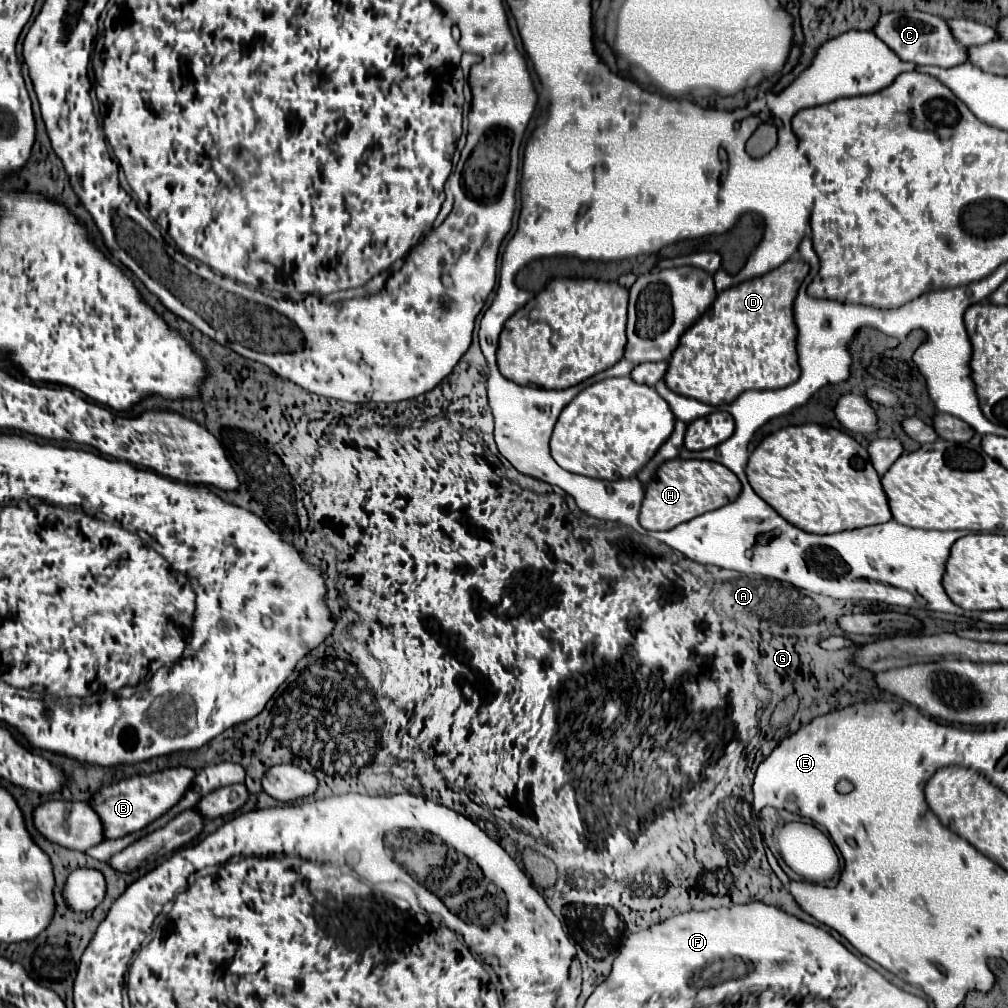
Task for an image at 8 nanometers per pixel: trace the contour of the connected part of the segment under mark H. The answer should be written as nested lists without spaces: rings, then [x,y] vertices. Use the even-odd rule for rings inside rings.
[[[674,458],[664,462],[650,484],[640,510],[640,526],[646,530],[670,530],[682,522],[688,522],[704,512],[718,510],[740,494],[742,486],[734,472],[726,466],[710,460],[682,460]]]

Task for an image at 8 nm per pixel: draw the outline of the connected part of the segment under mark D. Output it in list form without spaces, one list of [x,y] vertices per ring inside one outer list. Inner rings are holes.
[[[788,260],[770,274],[752,278],[720,292],[710,310],[704,312],[694,328],[688,328],[680,338],[680,346],[674,350],[668,372],[664,376],[666,386],[680,396],[694,398],[710,406],[722,406],[730,404],[746,390],[772,390],[796,382],[800,378],[800,364],[796,354],[798,330],[794,322],[794,300],[808,270],[810,266],[806,262]]]

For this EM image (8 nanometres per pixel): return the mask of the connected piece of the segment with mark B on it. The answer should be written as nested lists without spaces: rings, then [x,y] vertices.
[[[176,766],[164,768],[162,772],[152,772],[148,776],[138,774],[132,778],[124,778],[112,786],[100,788],[90,800],[90,806],[98,812],[100,820],[104,822],[104,836],[120,838],[148,826],[150,822],[160,818],[166,810],[170,810],[184,796],[184,790],[188,790],[194,776],[196,772],[192,768]]]

